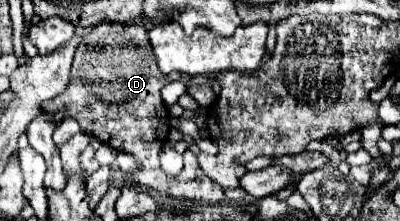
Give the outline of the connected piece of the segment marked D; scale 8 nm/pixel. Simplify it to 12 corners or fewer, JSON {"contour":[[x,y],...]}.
{"contour":[[99,23],[77,49],[65,110],[81,131],[131,153],[137,185],[217,205],[187,149],[165,175],[171,131],[147,29]]}

